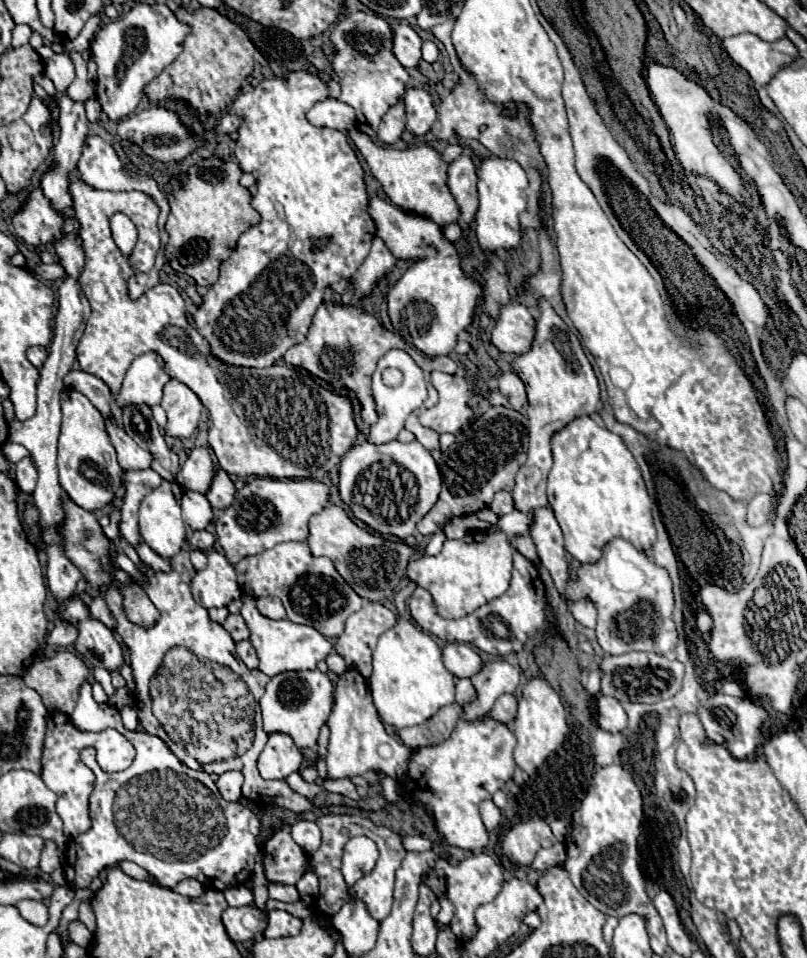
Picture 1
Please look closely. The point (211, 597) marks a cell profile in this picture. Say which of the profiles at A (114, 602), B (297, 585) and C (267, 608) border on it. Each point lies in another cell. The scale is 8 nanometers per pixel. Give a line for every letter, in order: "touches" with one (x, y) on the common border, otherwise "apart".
A: touches (192, 594)
B: touches (236, 580)
C: apart

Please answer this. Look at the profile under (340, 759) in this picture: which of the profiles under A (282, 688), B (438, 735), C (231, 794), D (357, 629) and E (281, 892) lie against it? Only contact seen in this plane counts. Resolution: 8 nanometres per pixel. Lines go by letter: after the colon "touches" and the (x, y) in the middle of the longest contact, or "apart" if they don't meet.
A: touches (333, 702)
B: touches (403, 743)
C: apart
D: touches (358, 670)
E: apart

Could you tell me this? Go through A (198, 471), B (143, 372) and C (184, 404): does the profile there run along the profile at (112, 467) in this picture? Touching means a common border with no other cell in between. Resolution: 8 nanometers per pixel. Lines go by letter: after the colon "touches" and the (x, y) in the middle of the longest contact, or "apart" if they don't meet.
A: apart
B: apart
C: apart

